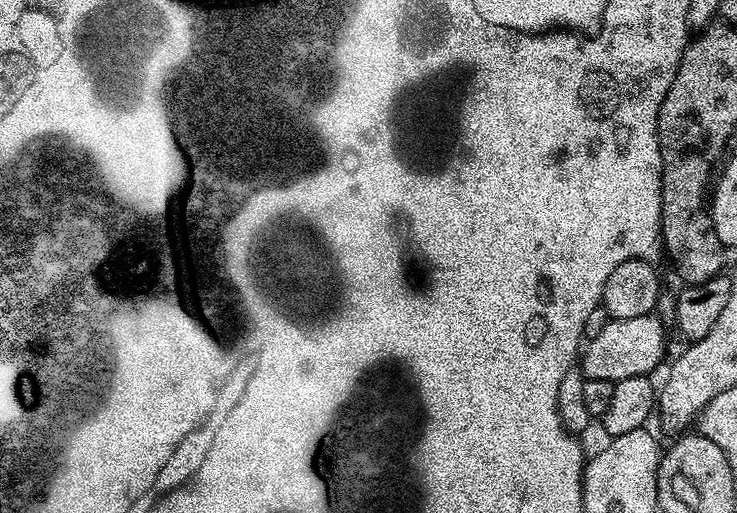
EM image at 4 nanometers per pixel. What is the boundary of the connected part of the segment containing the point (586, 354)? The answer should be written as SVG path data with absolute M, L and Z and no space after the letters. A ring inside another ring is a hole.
M653 314L642 318L609 319L602 334L583 345L578 364L584 376L590 380L615 382L652 374L660 363L665 363L664 324L658 317Z

